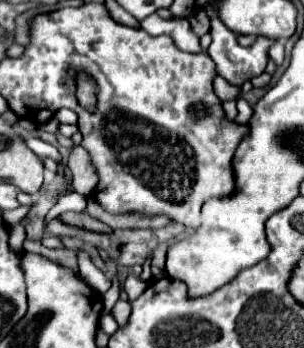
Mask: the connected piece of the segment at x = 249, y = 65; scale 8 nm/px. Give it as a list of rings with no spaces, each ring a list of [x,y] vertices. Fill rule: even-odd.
[[[213,17],[211,19],[211,37],[209,57],[217,65],[217,73],[227,79],[231,85],[241,87],[245,81],[261,75],[267,67],[267,51],[273,45],[271,39],[257,39],[251,47],[241,47],[237,35]]]

